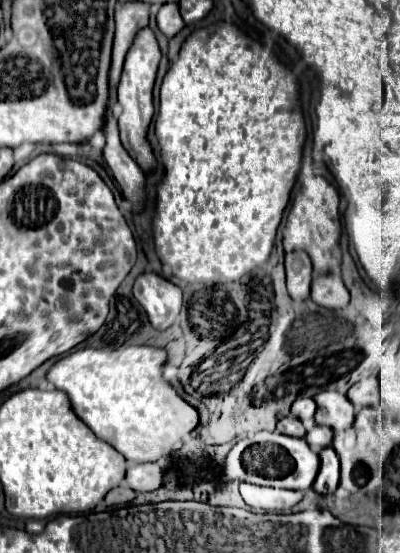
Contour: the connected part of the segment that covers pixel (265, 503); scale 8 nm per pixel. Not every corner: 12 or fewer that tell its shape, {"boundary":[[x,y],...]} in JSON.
{"boundary":[[241,484],[255,510],[287,510],[301,502],[297,490]]}

